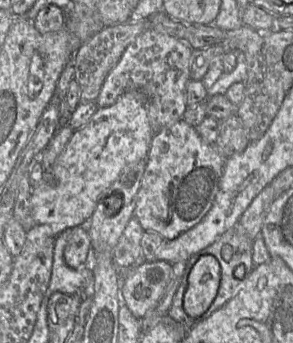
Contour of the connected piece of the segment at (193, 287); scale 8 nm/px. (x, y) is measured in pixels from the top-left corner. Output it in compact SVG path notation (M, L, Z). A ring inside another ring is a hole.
M212 255L202 256L193 266L184 295L184 311L192 318L202 316L217 296L221 268Z

